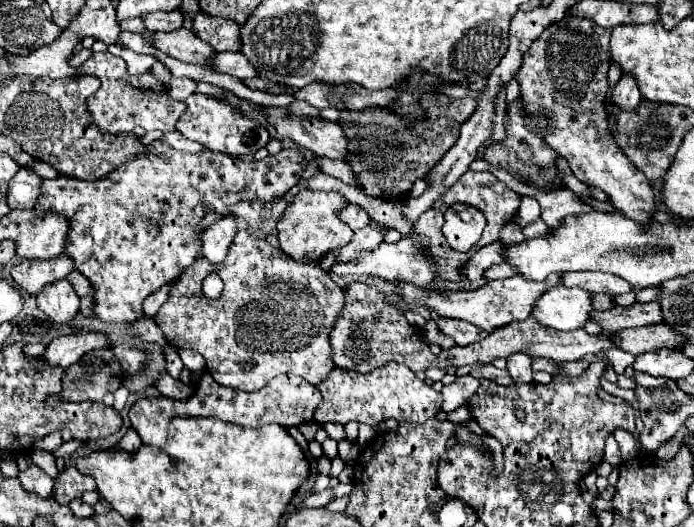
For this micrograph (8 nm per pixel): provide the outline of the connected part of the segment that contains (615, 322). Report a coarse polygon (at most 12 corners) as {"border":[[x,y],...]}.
{"border":[[657,302],[591,312],[601,328],[621,330],[663,320]]}

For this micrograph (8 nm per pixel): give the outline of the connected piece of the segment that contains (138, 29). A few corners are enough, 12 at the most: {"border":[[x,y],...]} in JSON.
{"border":[[140,17],[119,22],[122,30],[143,34],[146,31]]}

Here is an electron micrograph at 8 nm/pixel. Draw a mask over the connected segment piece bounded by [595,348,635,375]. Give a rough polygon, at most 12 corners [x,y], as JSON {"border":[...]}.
{"border":[[618,348],[595,355],[606,356],[617,375],[631,366],[635,356]]}

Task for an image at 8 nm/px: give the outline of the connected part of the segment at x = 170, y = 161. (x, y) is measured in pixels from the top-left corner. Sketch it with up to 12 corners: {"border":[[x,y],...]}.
{"border":[[299,148],[143,154],[111,176],[43,180],[37,214],[95,314],[135,322],[231,204],[303,176]]}

